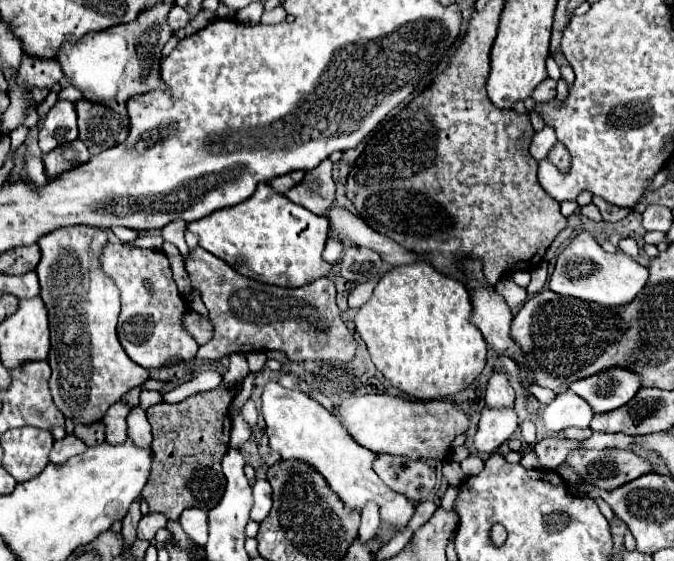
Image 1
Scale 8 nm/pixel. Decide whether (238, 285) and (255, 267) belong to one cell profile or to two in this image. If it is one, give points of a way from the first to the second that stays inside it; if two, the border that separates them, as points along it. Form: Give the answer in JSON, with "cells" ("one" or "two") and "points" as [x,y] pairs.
{"cells":"two","points":[[201,246],[210,254],[227,262],[228,266],[231,266],[238,274],[242,274],[246,278],[284,288],[300,288],[300,286],[307,284]]}

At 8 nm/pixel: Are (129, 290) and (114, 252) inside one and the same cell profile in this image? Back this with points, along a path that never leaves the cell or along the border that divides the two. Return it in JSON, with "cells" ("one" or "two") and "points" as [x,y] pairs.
{"cells":"one","points":[[114,271]]}

